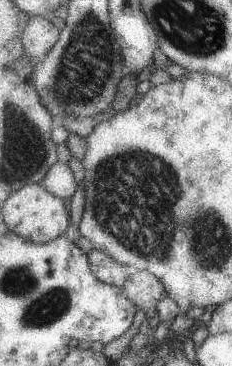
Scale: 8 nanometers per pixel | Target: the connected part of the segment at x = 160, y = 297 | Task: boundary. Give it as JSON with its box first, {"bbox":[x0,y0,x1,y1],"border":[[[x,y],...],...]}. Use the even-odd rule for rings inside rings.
{"bbox":[122,270,168,310],"border":[[[134,270],[122,288],[128,297],[143,310],[157,308],[160,301],[164,301],[164,297],[168,296],[160,278],[144,270]]]}

